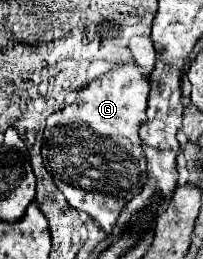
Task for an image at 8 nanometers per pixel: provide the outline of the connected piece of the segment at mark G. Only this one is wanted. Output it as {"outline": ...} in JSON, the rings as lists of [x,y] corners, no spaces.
{"outline":[[[118,66],[116,70],[104,74],[80,90],[78,98],[70,106],[54,112],[48,118],[48,126],[44,130],[44,166],[54,178],[54,184],[72,208],[90,214],[106,234],[112,232],[124,206],[146,184],[146,158],[142,156],[138,128],[146,122],[148,92],[150,84],[142,76],[140,66]]]}

